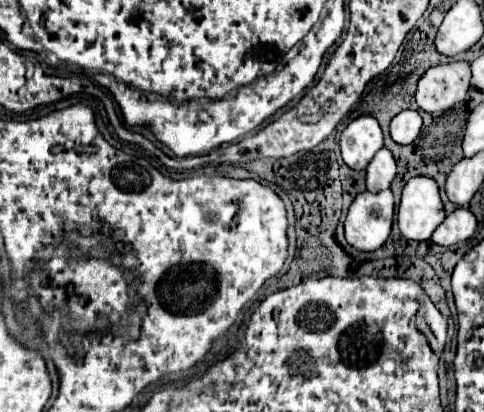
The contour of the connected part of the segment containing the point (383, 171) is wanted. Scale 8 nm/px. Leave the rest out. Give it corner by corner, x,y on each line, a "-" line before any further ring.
382,147
366,167
366,189
372,193
384,191
390,187
394,177
396,177
396,161
392,153
386,147

